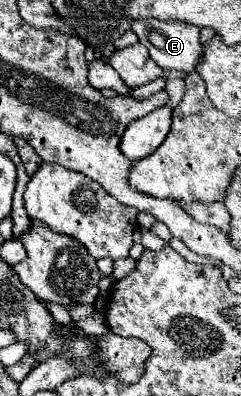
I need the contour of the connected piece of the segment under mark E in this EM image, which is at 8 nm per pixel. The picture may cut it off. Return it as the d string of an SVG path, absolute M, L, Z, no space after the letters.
M150 17L144 21L132 21L132 31L138 35L138 43L150 51L150 57L162 69L192 73L202 55L202 43L198 41L200 29L196 29L196 25L184 25L184 21L156 21L154 17Z

